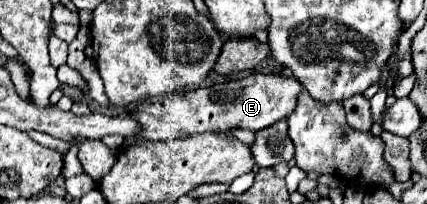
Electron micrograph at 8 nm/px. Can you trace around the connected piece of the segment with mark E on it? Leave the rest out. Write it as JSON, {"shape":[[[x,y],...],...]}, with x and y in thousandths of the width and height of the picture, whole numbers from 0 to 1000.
{"shape":[[[581,363],[576,382],[562,392],[539,392],[525,412],[501,412],[487,431],[464,431],[454,451],[440,461],[412,461],[412,471],[393,471],[384,500],[365,500],[365,510],[333,510],[319,529],[314,569],[319,588],[328,588],[328,618],[337,627],[337,667],[342,686],[417,686],[417,676],[440,676],[450,657],[464,647],[539,647],[553,627],[571,627],[585,647],[604,647],[614,627],[628,627],[632,608],[646,608],[656,588],[670,588],[670,569],[693,529],[693,490],[707,451],[707,412],[684,373],[684,363]]]}

